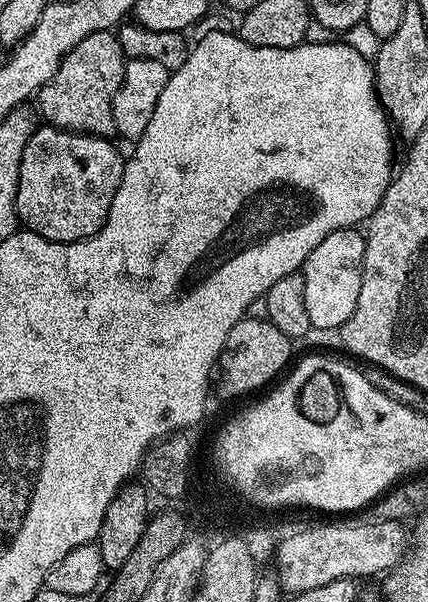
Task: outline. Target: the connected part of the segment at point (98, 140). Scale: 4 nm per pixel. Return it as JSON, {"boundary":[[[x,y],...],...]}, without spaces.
{"boundary":[[[41,124],[30,135],[26,151],[22,151],[22,167],[18,175],[16,215],[27,232],[37,233],[51,241],[84,241],[94,237],[106,223],[114,195],[124,178],[125,158],[120,157],[113,142],[107,137],[90,137],[82,133],[69,133],[54,125]]]}

